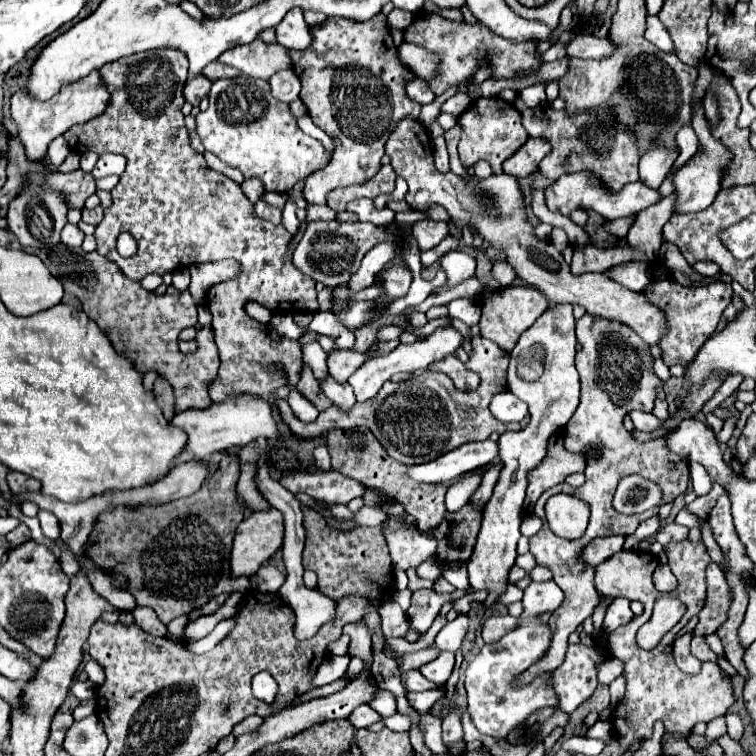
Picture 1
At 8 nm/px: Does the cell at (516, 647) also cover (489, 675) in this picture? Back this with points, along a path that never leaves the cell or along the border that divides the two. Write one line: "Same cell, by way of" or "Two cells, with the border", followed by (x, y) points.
Same cell, by way of (516, 652)

